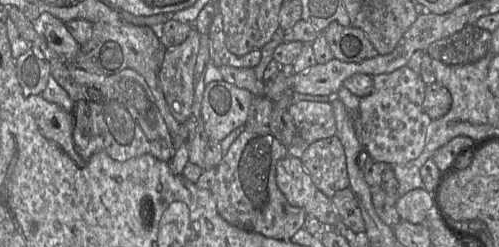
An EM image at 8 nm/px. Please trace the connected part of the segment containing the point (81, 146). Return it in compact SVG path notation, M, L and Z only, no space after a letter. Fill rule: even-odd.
M63 60L48 61L50 74L72 101L73 142L75 151L83 159L96 152L106 152L112 159L125 161L133 157L150 154L169 162L174 154L173 136L158 109L154 96L141 74L132 69L124 69L115 74L93 73L70 66Z

